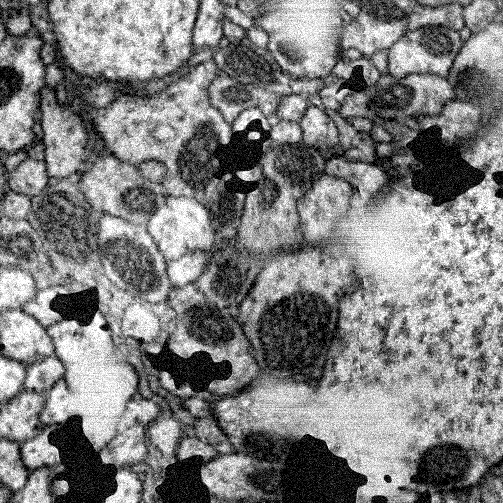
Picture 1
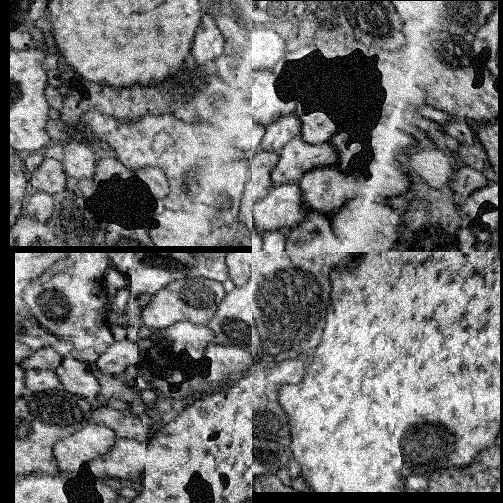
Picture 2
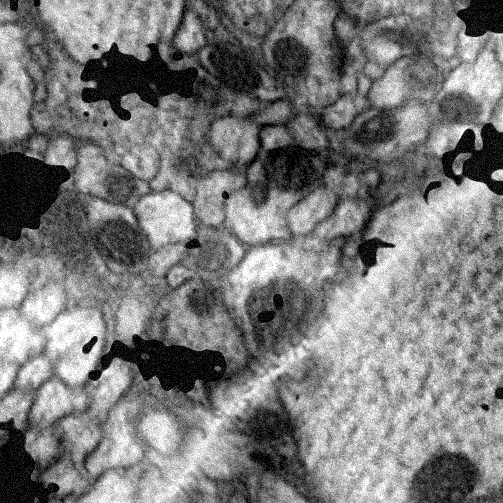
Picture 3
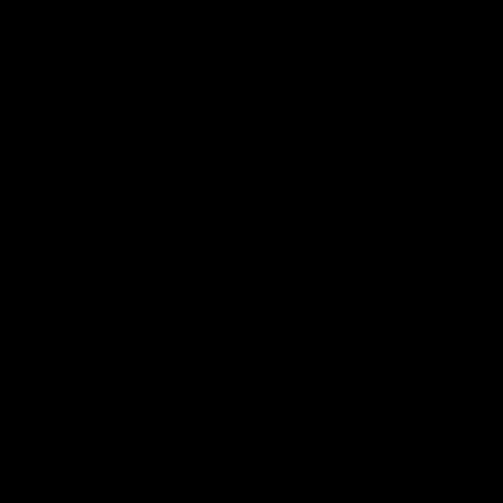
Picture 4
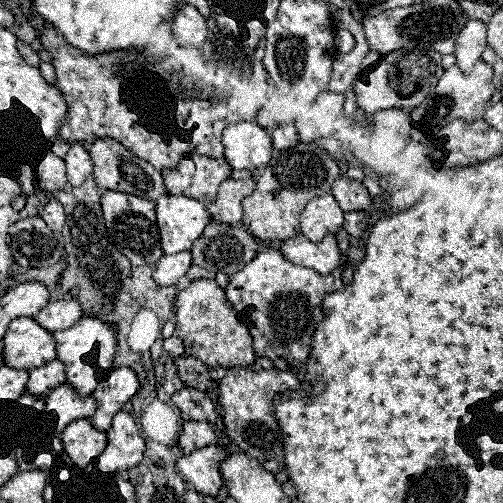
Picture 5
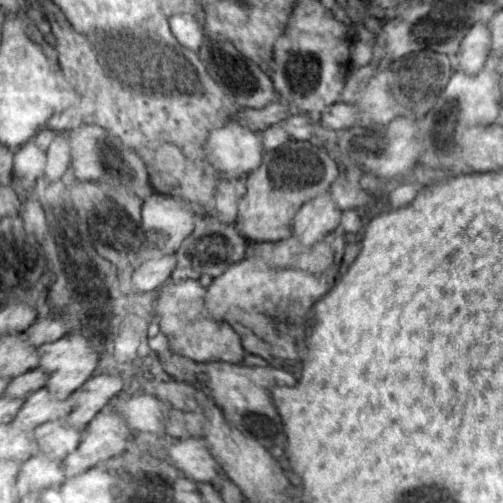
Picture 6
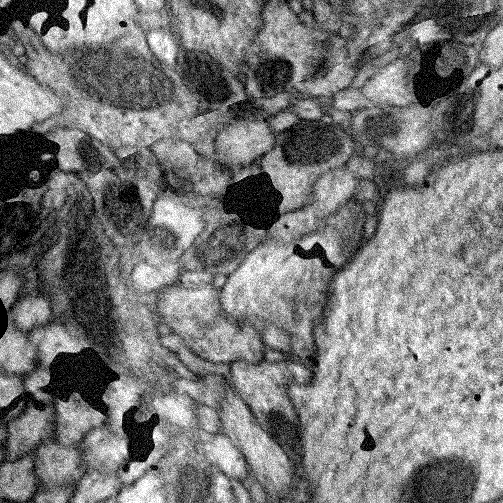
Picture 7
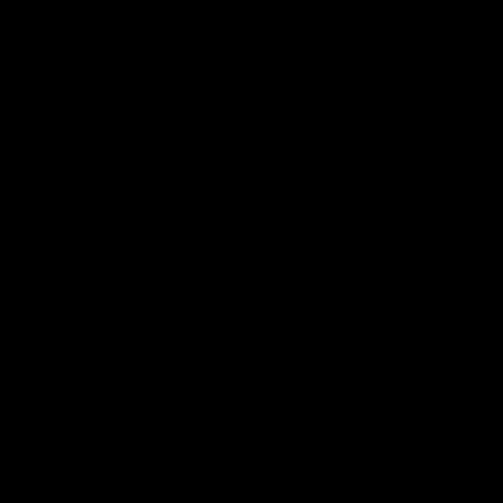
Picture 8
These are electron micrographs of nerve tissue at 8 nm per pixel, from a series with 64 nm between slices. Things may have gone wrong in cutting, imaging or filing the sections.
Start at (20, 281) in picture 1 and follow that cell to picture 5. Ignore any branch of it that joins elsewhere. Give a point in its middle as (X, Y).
(25, 300)

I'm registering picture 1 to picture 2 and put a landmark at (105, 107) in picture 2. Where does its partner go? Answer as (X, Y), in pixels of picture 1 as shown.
(98, 101)

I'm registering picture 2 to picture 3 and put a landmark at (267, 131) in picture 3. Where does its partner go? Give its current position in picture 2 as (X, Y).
(29, 375)

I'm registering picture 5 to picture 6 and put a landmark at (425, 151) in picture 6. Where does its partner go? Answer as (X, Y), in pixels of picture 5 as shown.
(405, 146)

